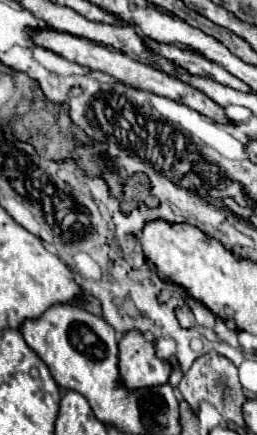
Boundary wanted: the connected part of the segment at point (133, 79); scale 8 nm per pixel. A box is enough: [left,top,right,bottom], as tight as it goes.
[31,28,229,122]

